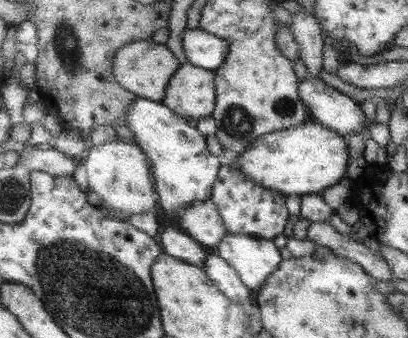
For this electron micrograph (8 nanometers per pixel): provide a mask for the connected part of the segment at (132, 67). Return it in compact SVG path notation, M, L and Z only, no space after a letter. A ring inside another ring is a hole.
M141 40L123 46L117 51L114 60L114 73L123 85L130 89L138 98L146 97L148 100L163 103L166 98L166 90L175 73L182 67L179 58L163 43L155 43L149 40Z

